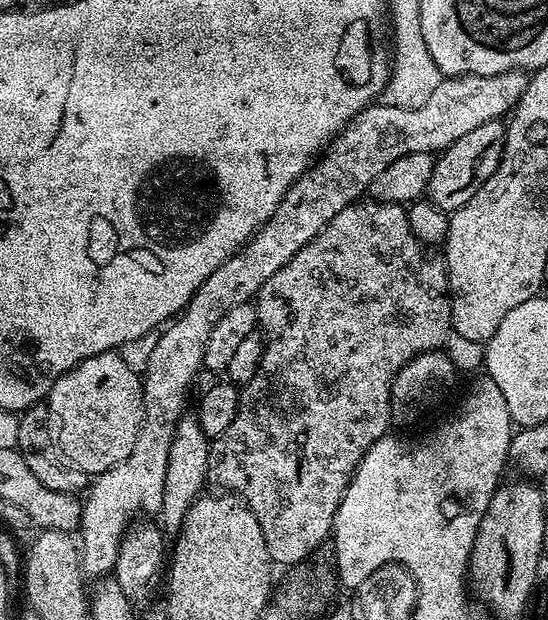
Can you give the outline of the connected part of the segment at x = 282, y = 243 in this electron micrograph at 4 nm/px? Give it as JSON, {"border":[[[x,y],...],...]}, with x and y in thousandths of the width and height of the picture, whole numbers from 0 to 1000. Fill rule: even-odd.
{"border":[[[954,113],[916,116],[909,123],[852,119],[841,126],[810,126],[799,135],[799,142],[785,148],[785,161],[777,161],[777,168],[754,177],[699,168],[672,171],[653,189],[637,197],[622,216],[613,218],[599,231],[589,247],[562,269],[562,276],[518,311],[518,321],[507,329],[500,348],[493,348],[493,355],[485,355],[485,361],[460,379],[460,385],[429,413],[416,416],[412,426],[400,429],[367,458],[361,471],[354,471],[354,477],[328,502],[319,518],[297,527],[299,540],[294,537],[286,544],[281,569],[274,573],[274,587],[259,605],[263,684],[252,697],[252,710],[245,710],[245,723],[230,742],[208,748],[208,755],[177,765],[166,773],[157,792],[161,805],[155,802],[150,810],[142,850],[146,918],[162,934],[181,935],[210,921],[226,861],[250,837],[257,832],[290,831],[296,819],[296,797],[303,787],[305,750],[310,748],[310,719],[318,716],[318,697],[328,676],[338,673],[341,661],[336,660],[343,655],[343,634],[349,632],[358,608],[369,603],[376,548],[383,548],[383,535],[391,523],[398,523],[398,516],[412,510],[420,497],[434,497],[434,490],[460,487],[473,476],[478,458],[485,458],[485,452],[493,452],[493,445],[500,445],[500,439],[507,439],[507,432],[522,427],[544,405],[558,400],[558,394],[566,394],[573,381],[589,374],[595,361],[602,361],[602,355],[609,355],[609,348],[617,348],[624,335],[641,332],[651,324],[670,308],[682,284],[697,284],[697,277],[704,277],[704,271],[712,271],[719,258],[734,258],[734,252],[748,252],[748,245],[777,245],[794,250],[821,232],[828,232],[828,226],[850,219],[850,213],[865,213],[872,200],[918,192],[922,185],[940,177],[953,148],[960,148],[964,129],[965,121]]]}

